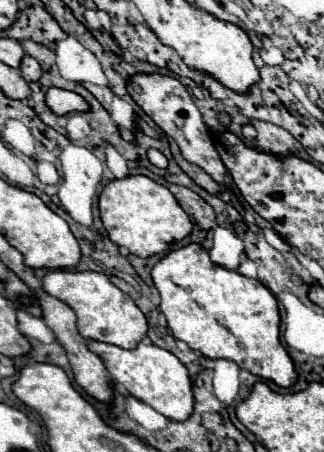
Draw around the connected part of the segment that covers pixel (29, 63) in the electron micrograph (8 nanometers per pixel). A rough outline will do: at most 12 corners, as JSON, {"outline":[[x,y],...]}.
{"outline":[[24,56],[20,70],[24,80],[36,82],[42,76],[40,64]]}

